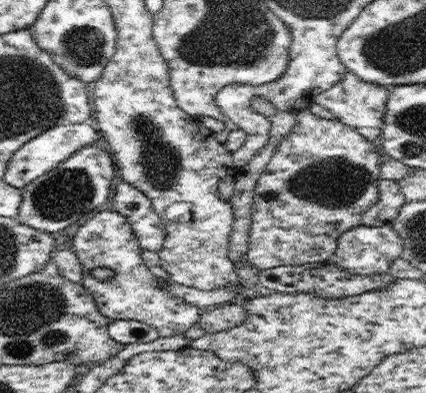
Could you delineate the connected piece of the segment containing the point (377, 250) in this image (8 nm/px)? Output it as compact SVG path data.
M358 225L340 235L336 252L329 258L328 263L336 263L343 269L359 275L388 273L395 258L401 256L404 241L392 225L381 227Z

